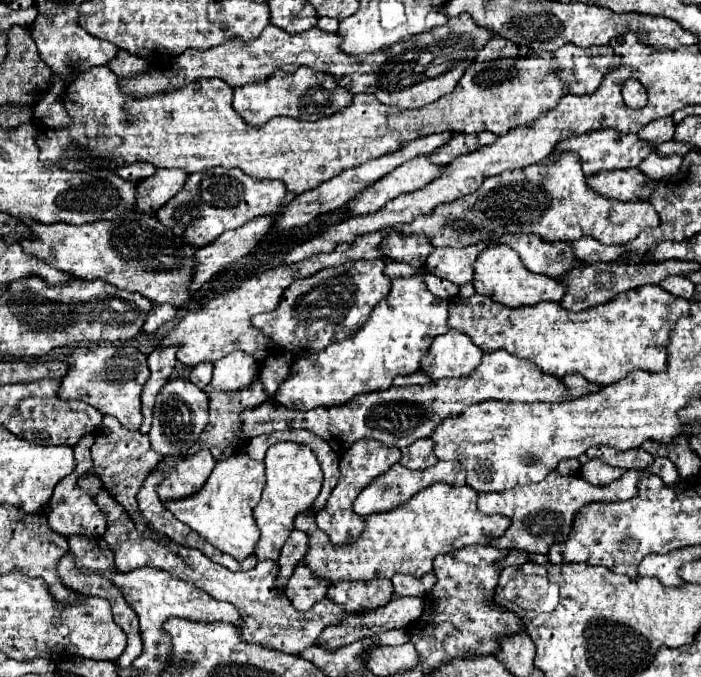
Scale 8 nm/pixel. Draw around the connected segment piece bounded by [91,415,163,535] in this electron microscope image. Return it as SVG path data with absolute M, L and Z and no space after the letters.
M105 415L103 423L95 431L95 443L91 447L91 457L95 463L93 471L101 477L103 489L109 491L111 497L131 515L139 533L151 535L155 529L143 519L143 515L139 515L137 493L139 493L139 487L143 487L143 481L147 479L147 475L161 463L163 457L151 449L149 437L143 433L137 433L137 431L129 431L115 417Z

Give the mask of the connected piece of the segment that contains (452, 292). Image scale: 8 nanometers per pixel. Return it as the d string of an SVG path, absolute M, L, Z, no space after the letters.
M429 271L423 273L423 281L425 281L427 289L429 289L431 293L435 293L437 297L441 297L441 299L453 299L453 297L459 293L459 287L457 287L457 285L453 285L453 283L449 283L449 281L443 281L443 279L435 277L435 275L429 273Z

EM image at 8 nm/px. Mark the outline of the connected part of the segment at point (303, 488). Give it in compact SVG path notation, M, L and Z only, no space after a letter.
M275 443L267 449L265 455L265 475L267 483L261 495L259 505L253 509L253 517L261 531L261 539L257 543L255 555L257 559L279 559L281 547L285 545L287 537L295 529L295 517L307 511L313 501L317 499L323 483L321 465L315 459L315 453L301 443Z

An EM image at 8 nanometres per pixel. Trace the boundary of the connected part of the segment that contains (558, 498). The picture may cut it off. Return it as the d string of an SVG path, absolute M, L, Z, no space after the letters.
M655 457L651 467L647 471L625 471L623 477L607 487L595 487L587 483L585 479L577 475L559 475L557 471L551 471L543 481L529 485L529 487L513 487L509 491L501 493L479 493L479 509L485 513L501 513L507 515L513 525L507 529L507 533L501 539L495 539L491 545L499 549L523 549L529 553L547 553L551 545L563 543L569 537L569 531L573 527L575 517L579 515L579 509L589 503L613 503L613 501L627 501L639 493L639 479L643 473L653 473L663 479L665 485L673 487L681 483L681 477L675 469L675 465L665 457Z

